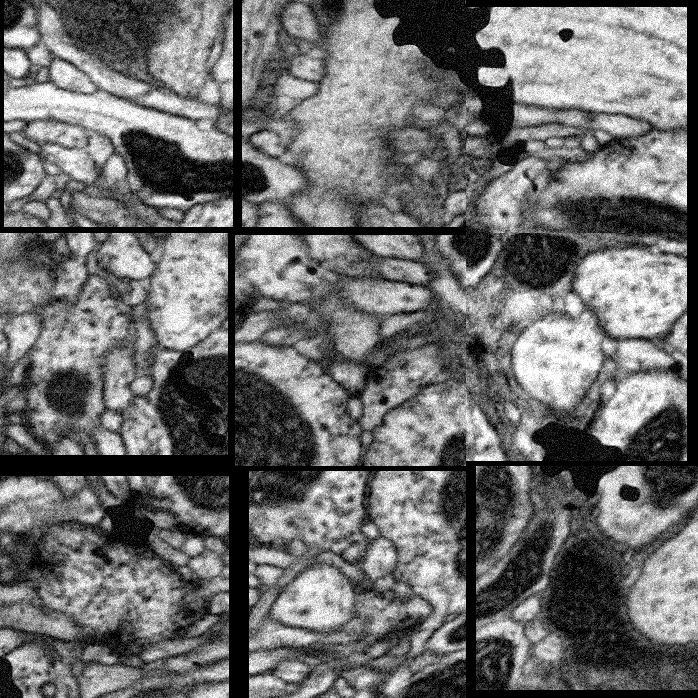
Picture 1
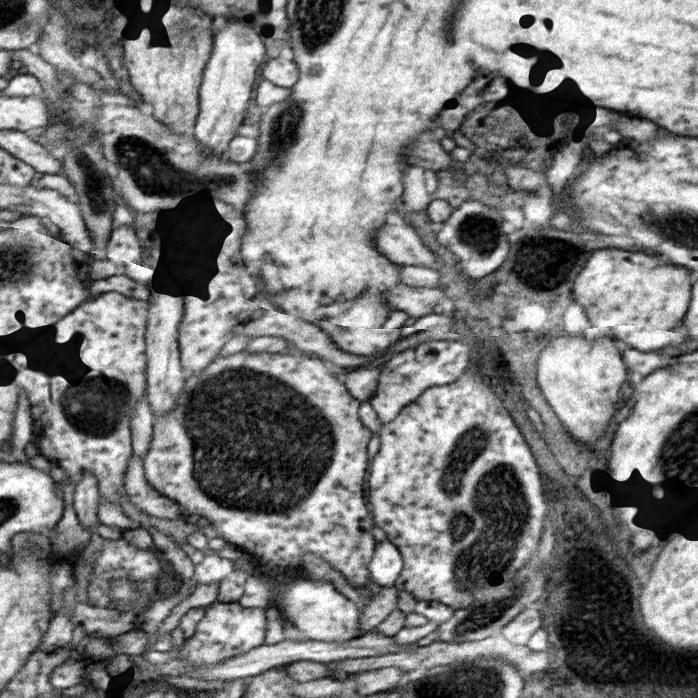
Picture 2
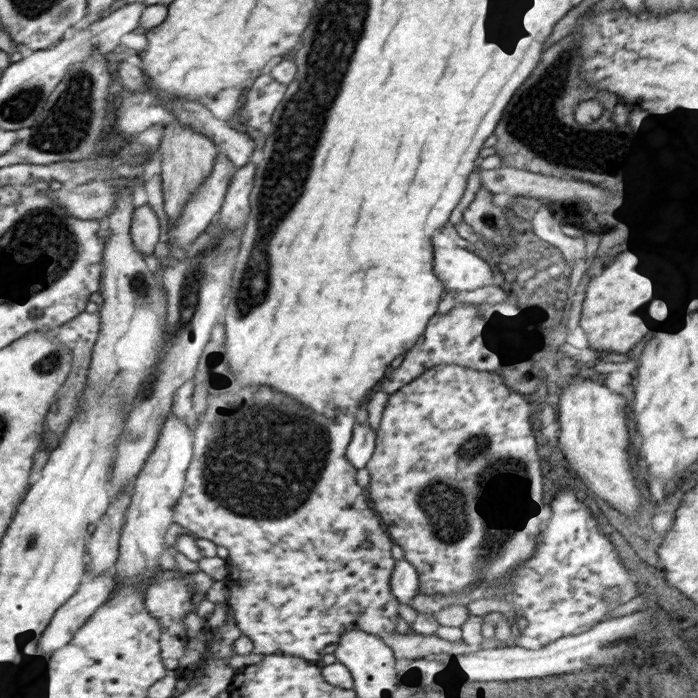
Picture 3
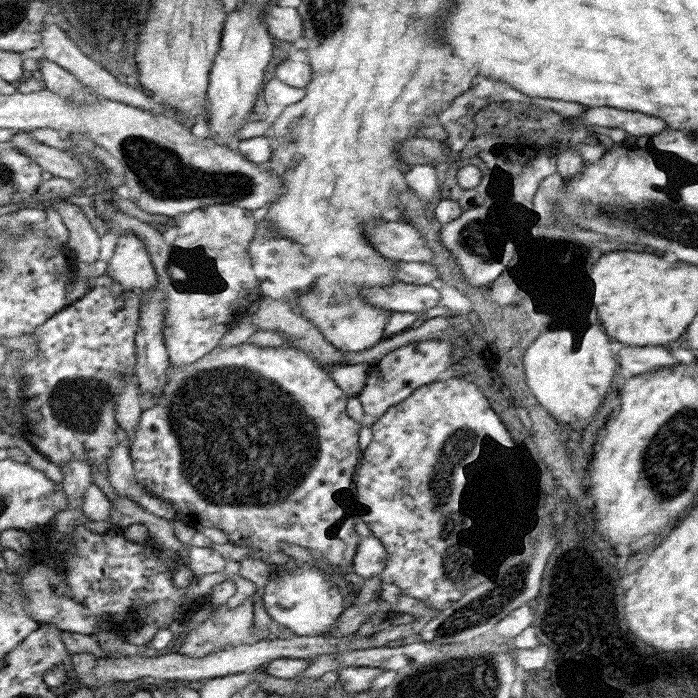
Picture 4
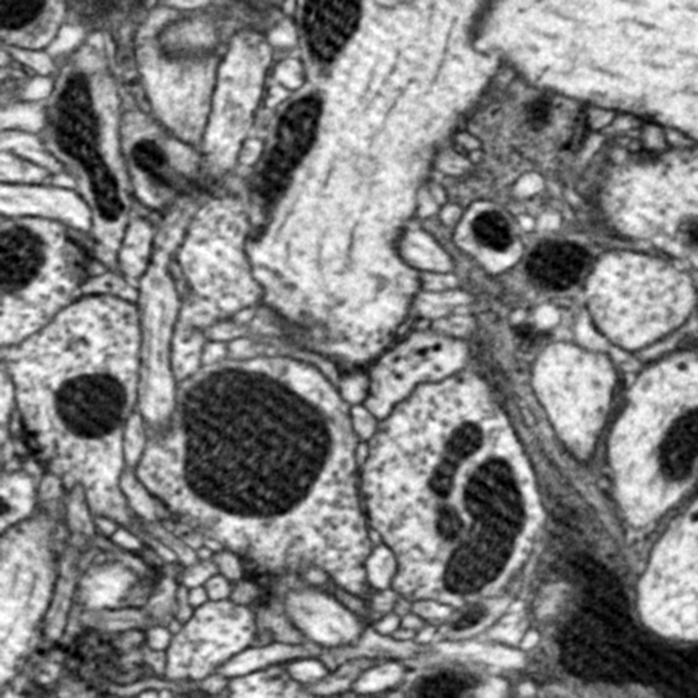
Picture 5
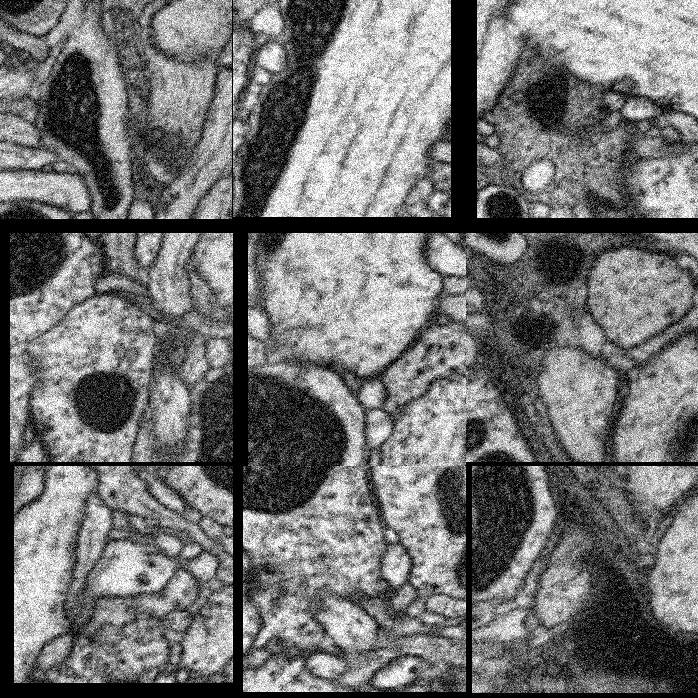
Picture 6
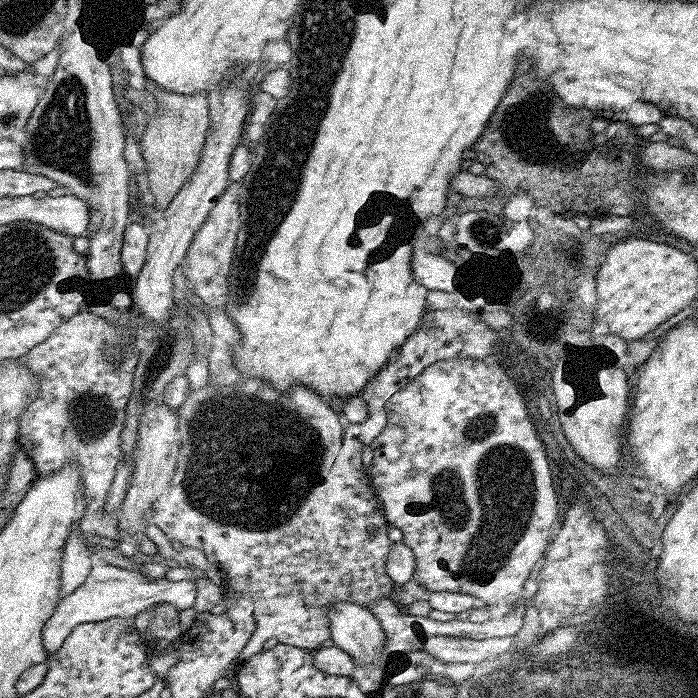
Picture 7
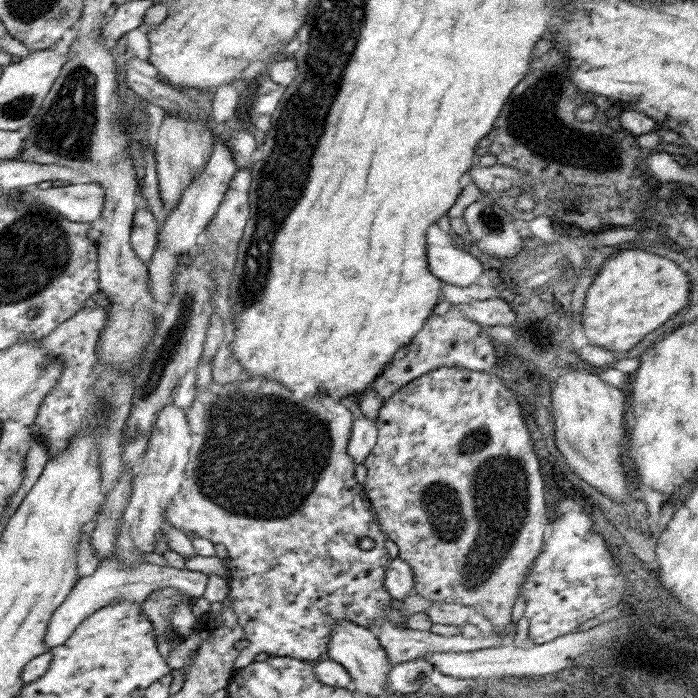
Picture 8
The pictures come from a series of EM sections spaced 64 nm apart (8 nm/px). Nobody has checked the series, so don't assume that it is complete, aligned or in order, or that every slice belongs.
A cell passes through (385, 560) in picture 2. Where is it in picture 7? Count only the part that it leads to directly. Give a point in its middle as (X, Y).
(401, 565)

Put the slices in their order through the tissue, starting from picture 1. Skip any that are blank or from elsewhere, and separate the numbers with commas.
1, 4, 2, 5, 6, 7, 8, 3

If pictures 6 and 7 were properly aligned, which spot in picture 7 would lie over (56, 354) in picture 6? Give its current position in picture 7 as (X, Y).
(38, 369)

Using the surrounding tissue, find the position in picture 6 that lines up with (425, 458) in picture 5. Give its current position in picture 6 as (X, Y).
(440, 458)

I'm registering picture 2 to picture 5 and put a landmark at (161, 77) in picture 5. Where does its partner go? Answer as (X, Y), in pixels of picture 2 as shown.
(151, 76)

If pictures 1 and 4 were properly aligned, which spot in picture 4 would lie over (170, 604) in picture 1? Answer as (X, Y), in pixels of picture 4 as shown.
(174, 594)

